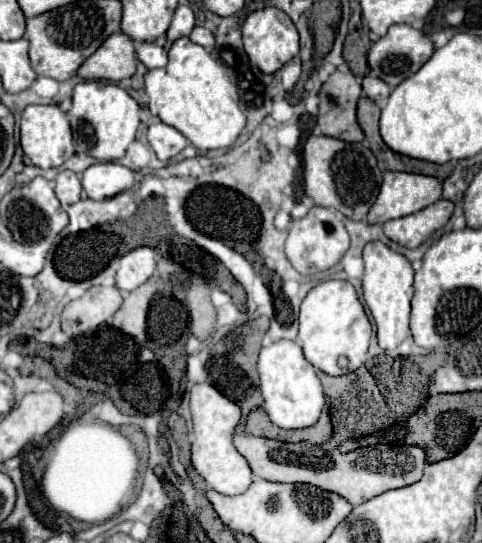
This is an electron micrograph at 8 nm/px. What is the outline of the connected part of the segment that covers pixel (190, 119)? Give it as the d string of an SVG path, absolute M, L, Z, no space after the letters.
M181 37L169 49L169 63L161 69L151 69L145 75L145 91L149 95L149 109L157 115L163 123L181 131L197 149L213 151L213 149L227 149L235 143L239 133L245 127L245 115L239 109L239 97L235 85L229 81L225 69L211 59L211 55L189 37Z

